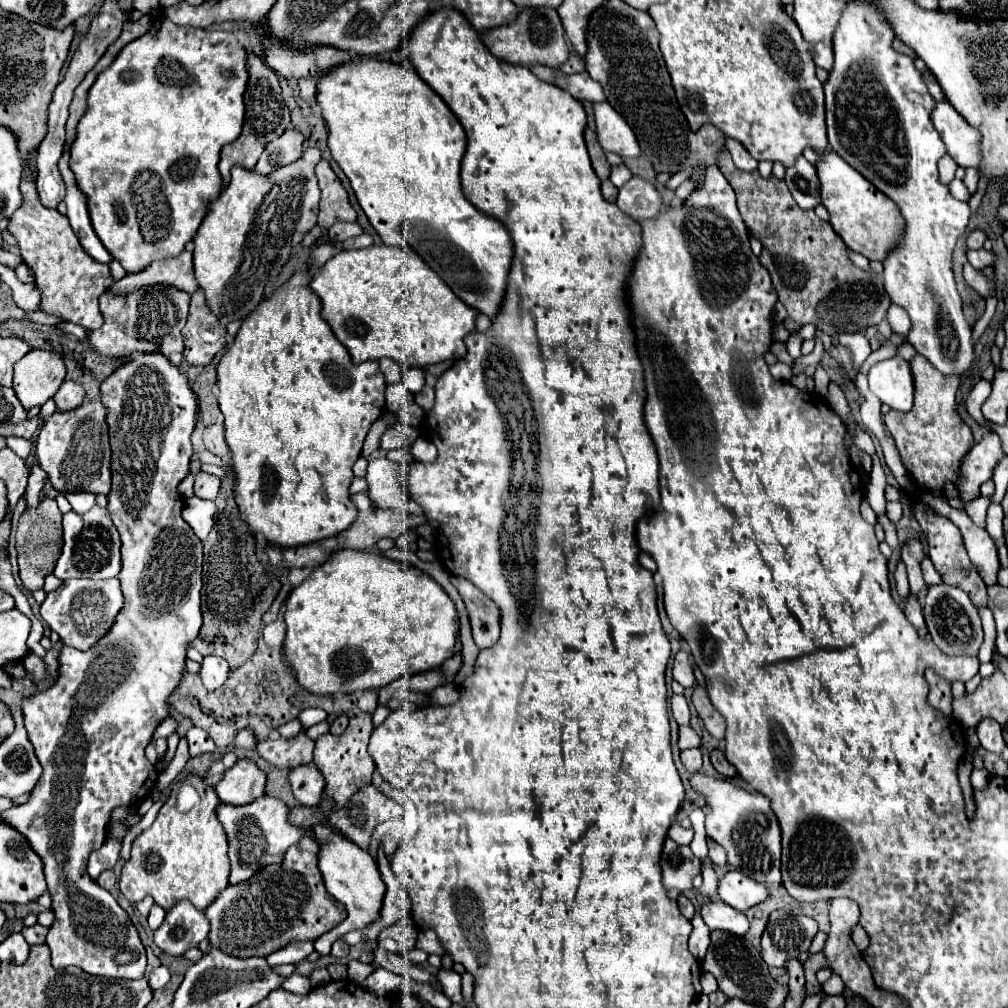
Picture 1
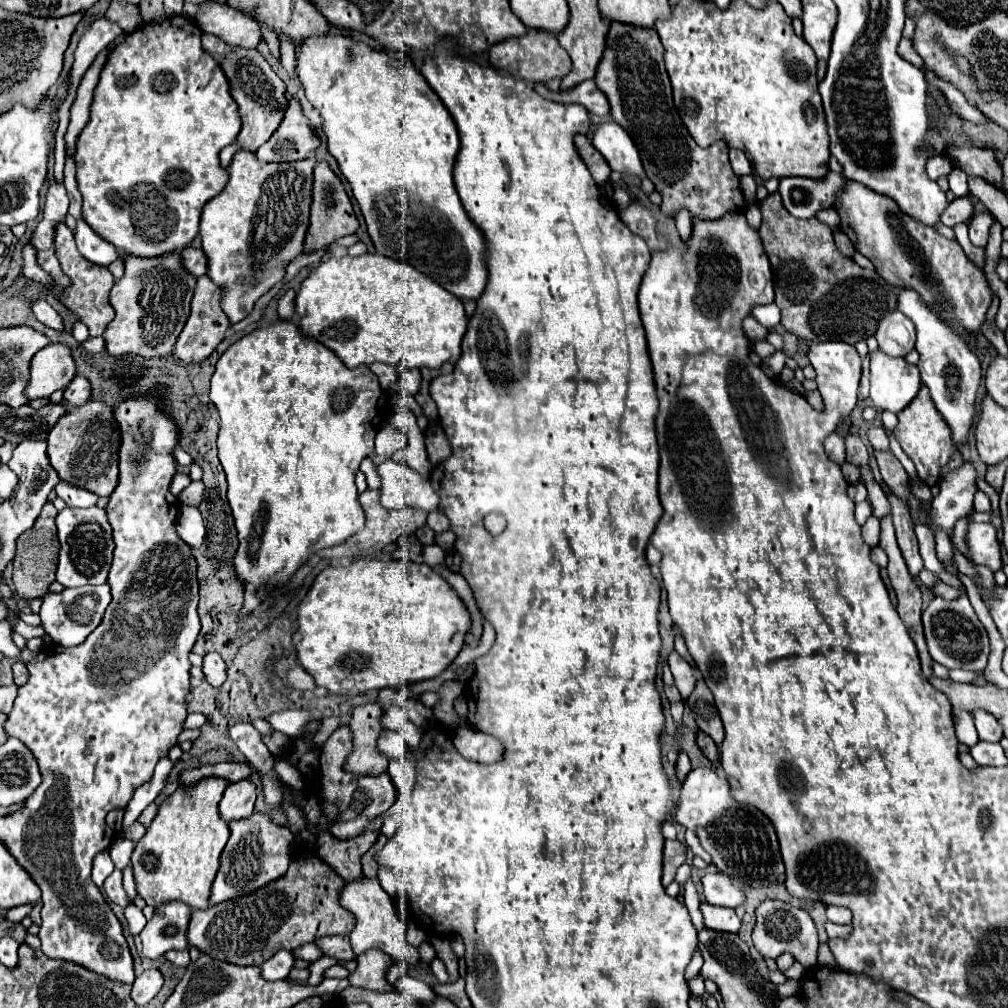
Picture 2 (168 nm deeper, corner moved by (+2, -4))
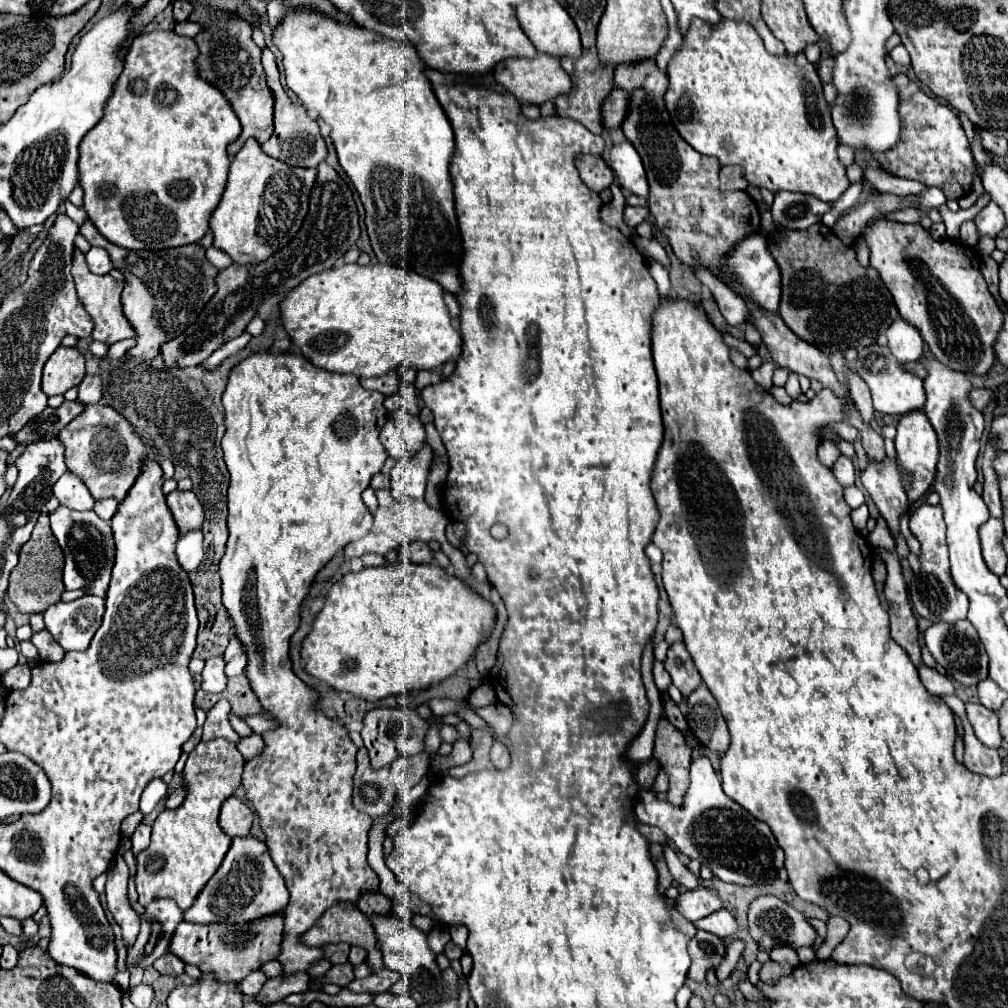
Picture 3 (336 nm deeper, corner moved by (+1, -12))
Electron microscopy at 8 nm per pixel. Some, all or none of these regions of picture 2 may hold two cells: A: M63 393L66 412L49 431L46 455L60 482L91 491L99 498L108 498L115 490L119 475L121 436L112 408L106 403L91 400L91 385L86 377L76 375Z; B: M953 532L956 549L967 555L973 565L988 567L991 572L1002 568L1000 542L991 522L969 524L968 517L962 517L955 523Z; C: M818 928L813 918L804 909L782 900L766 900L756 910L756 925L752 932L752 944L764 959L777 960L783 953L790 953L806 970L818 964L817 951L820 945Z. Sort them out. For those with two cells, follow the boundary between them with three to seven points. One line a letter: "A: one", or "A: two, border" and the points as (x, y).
A: two, border (90, 398), (81, 406), (66, 411)
B: two, border (968, 523), (964, 536), (966, 554)
C: one

